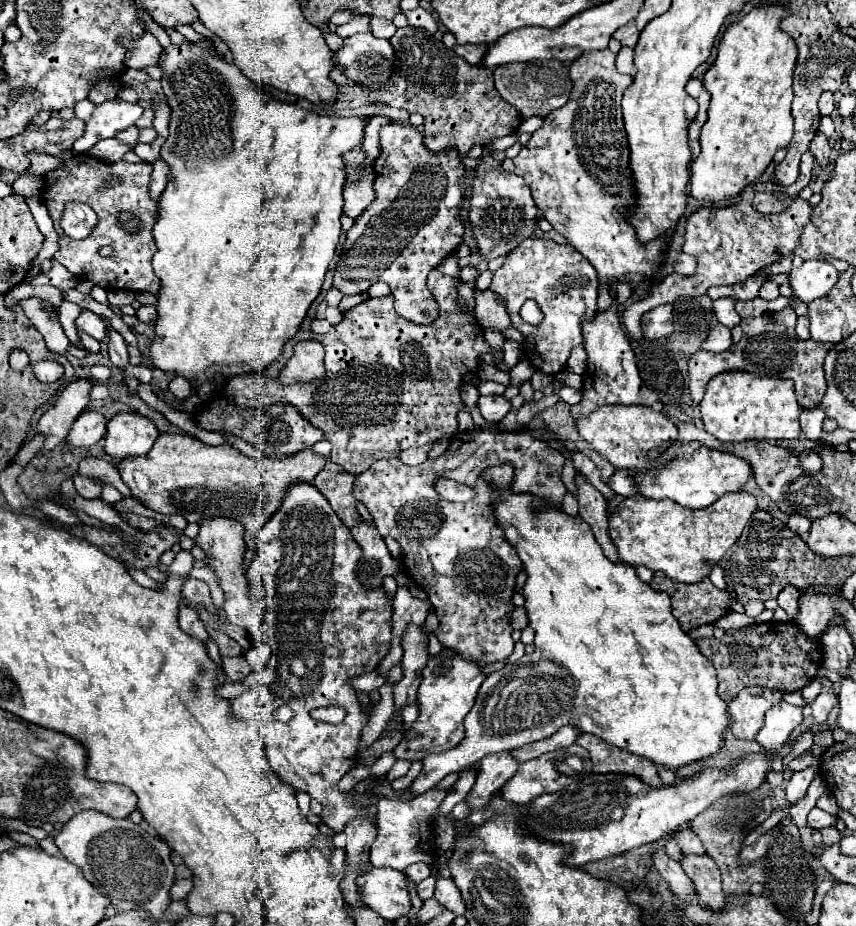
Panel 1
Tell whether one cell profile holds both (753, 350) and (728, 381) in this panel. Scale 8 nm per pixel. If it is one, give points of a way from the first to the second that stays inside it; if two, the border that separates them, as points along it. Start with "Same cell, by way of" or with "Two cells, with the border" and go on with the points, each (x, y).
Two cells, with the border (700, 403), (704, 398), (707, 384), (715, 376), (723, 372), (742, 370), (743, 372), (755, 374), (758, 377), (789, 379), (794, 382), (794, 387)

